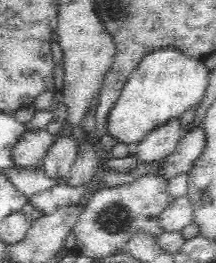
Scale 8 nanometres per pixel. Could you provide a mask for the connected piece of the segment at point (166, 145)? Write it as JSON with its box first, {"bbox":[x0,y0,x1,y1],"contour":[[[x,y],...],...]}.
{"bbox":[130,119,184,162],"contour":[[[179,119],[165,122],[164,125],[154,128],[145,138],[131,146],[130,156],[140,162],[156,162],[168,156],[178,141],[184,136]]]}

